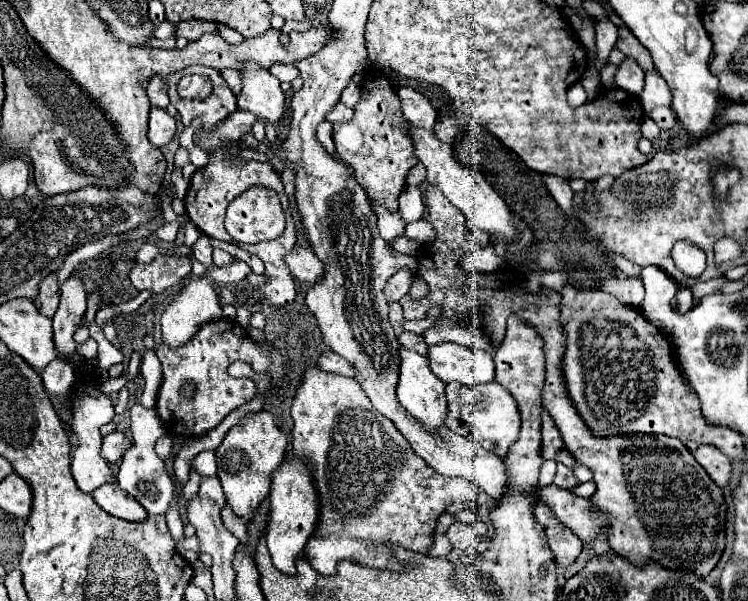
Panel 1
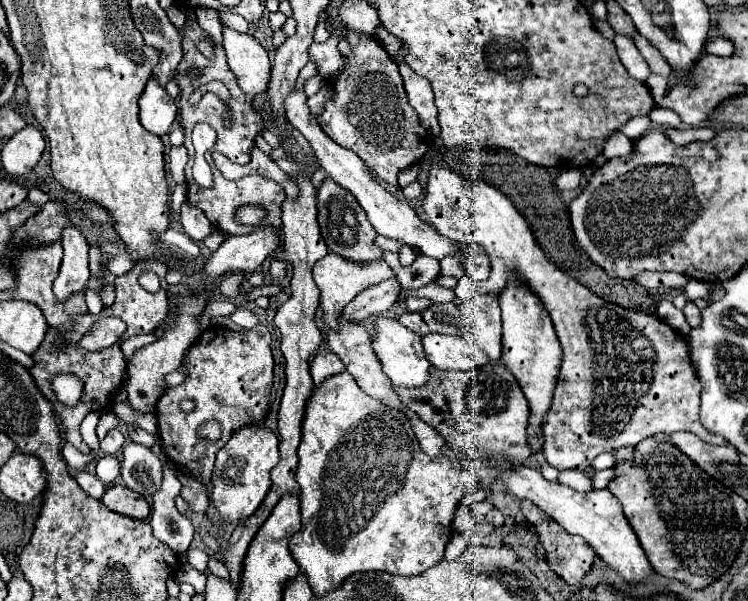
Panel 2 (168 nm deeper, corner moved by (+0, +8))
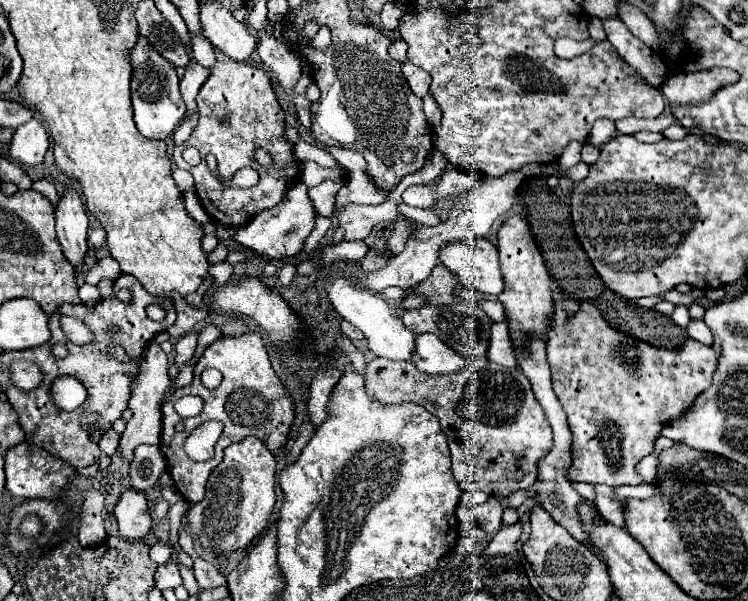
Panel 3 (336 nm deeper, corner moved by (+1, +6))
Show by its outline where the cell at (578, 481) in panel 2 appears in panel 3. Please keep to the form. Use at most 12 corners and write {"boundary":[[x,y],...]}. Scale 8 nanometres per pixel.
{"boundary":[[608,486],[596,488],[596,508],[606,522],[624,528],[624,504]]}

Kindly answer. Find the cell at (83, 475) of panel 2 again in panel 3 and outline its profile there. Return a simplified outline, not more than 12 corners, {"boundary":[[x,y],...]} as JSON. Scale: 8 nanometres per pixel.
{"boundary":[[88,490],[78,542],[84,548],[106,540],[104,496]]}

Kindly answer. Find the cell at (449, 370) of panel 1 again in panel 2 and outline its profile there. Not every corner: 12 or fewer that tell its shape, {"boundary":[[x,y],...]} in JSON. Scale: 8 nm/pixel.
{"boundary":[[423,336],[439,370],[471,370],[489,362],[463,336]]}

